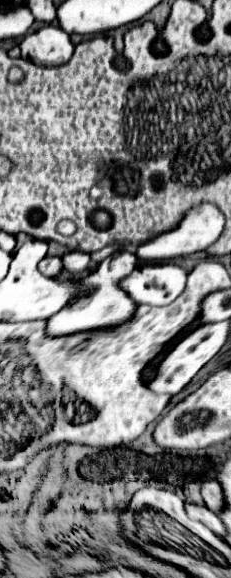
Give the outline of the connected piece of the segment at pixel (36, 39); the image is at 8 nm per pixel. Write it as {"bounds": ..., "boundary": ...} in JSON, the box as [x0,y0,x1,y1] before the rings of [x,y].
{"bounds":[19,25,73,67],"boundary":[[[45,25],[39,31],[27,35],[19,47],[23,59],[43,67],[65,65],[73,55],[73,43],[69,35],[57,25]]]}

